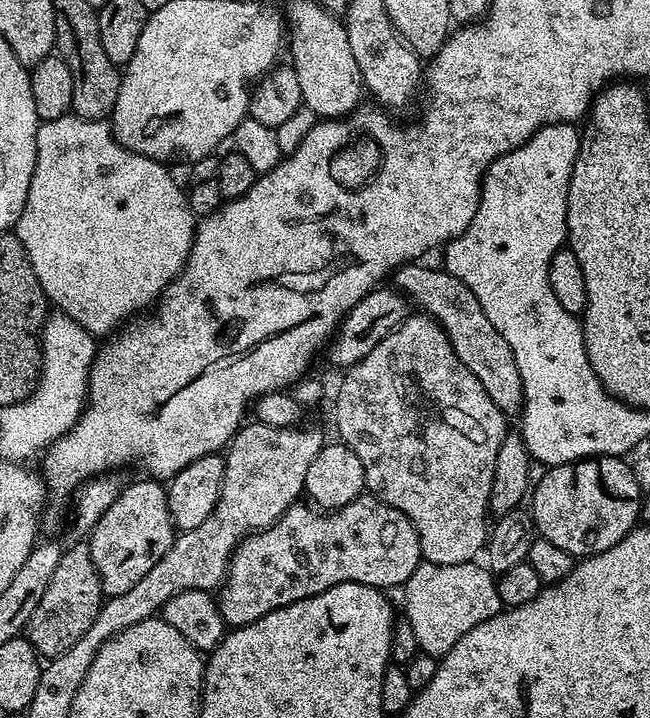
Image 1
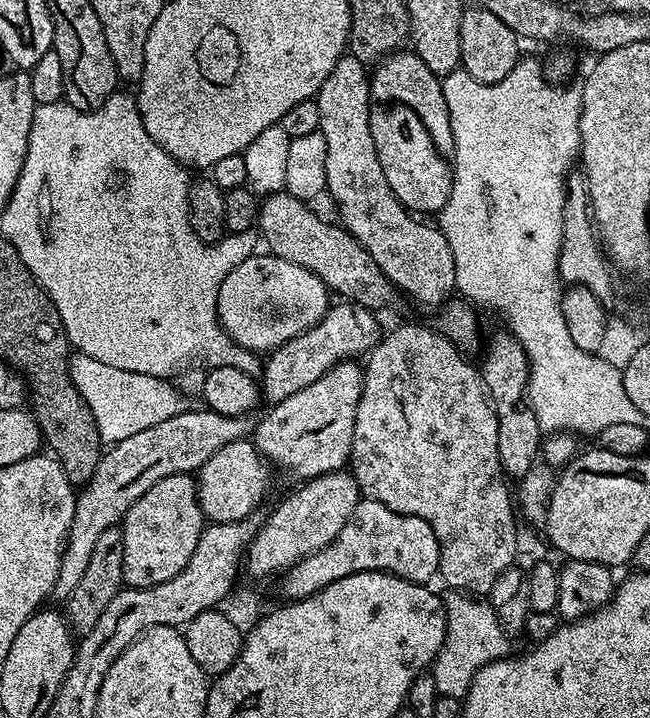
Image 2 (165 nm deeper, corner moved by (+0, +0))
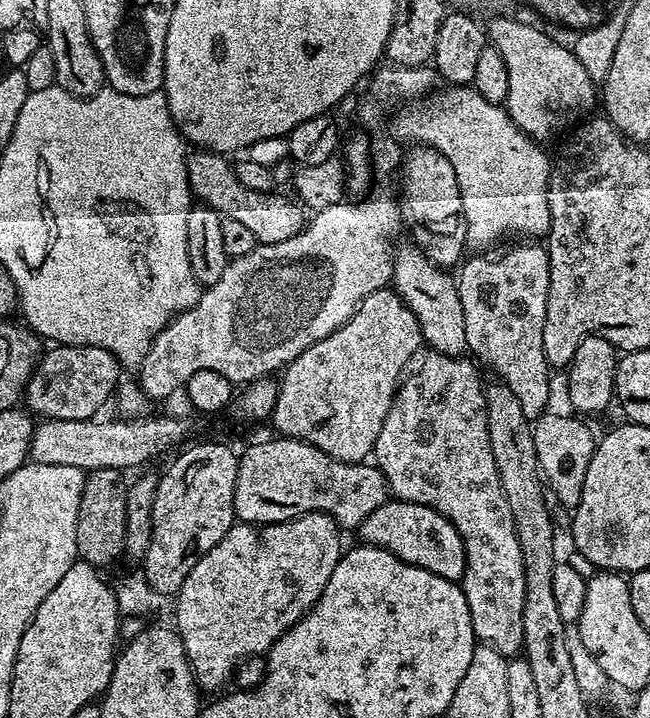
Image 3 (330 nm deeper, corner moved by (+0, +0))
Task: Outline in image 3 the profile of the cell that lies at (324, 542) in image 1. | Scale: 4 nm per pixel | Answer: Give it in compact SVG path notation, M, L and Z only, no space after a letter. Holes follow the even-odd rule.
M389 498L360 524L358 535L365 545L386 550L410 566L438 574L438 578L457 582L464 579L466 550L462 546L462 534L458 534L452 523L430 506Z

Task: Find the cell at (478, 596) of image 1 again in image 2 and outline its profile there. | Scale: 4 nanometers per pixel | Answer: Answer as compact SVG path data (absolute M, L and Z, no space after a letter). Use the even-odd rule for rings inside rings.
M455 590L443 597L446 610L446 638L440 647L440 653L433 662L430 673L437 693L442 696L468 695L472 680L491 660L503 660L509 655L509 637L504 635L502 626L494 614L487 599L477 598Z

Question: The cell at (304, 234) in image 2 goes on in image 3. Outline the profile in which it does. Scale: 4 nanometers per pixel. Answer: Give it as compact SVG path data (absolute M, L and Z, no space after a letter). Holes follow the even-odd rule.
M196 150L193 153L193 156L191 153L187 157L188 186L199 203L219 212L223 218L235 218L237 222L244 223L252 231L256 241L262 244L286 242L286 238L294 238L294 234L304 229L305 209L291 195L279 196L279 191L276 190L250 190L250 186L242 186L242 182L238 182L236 169L227 155L207 150Z

